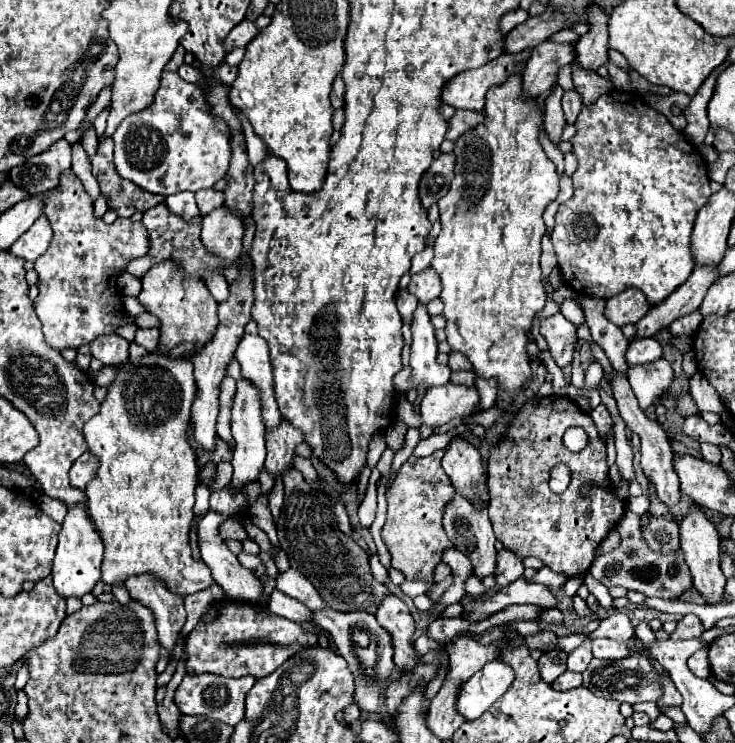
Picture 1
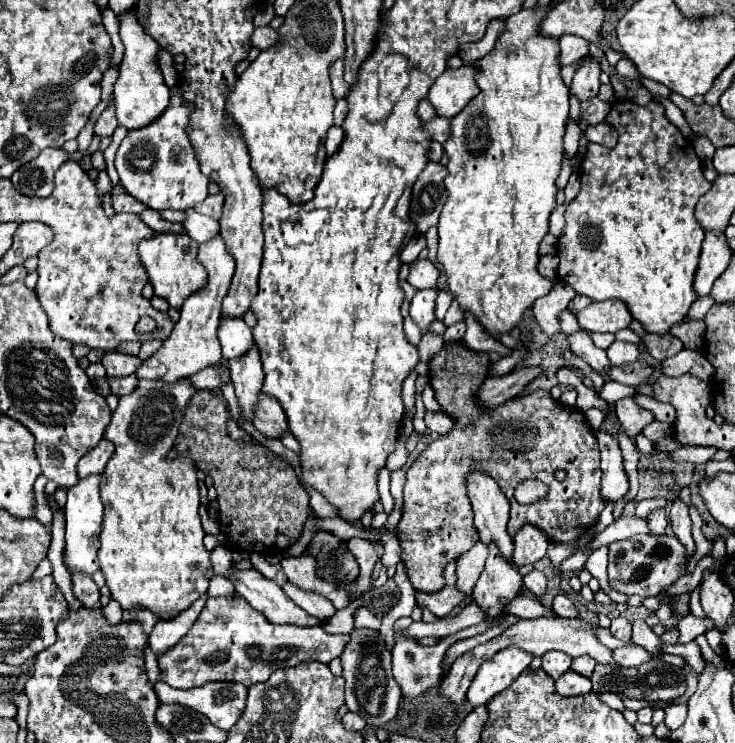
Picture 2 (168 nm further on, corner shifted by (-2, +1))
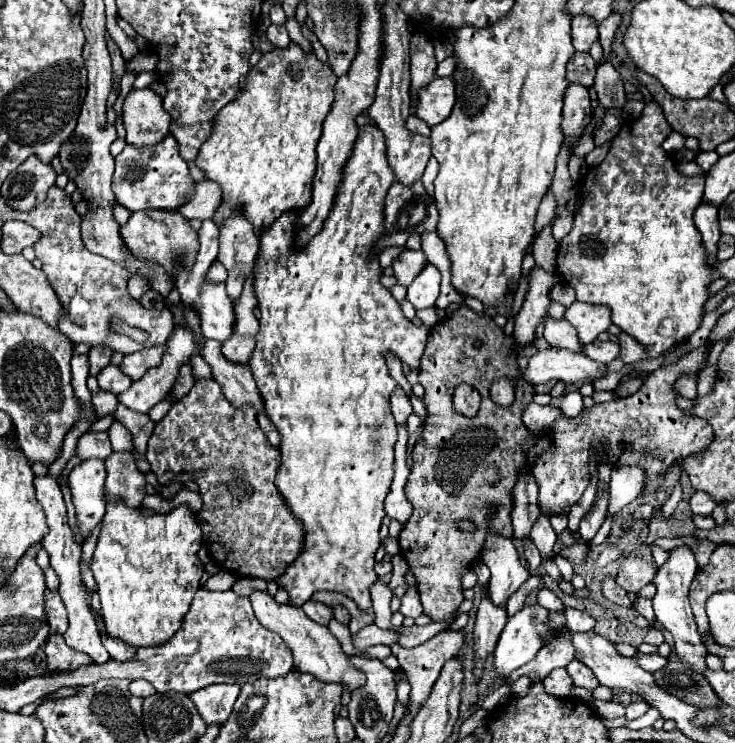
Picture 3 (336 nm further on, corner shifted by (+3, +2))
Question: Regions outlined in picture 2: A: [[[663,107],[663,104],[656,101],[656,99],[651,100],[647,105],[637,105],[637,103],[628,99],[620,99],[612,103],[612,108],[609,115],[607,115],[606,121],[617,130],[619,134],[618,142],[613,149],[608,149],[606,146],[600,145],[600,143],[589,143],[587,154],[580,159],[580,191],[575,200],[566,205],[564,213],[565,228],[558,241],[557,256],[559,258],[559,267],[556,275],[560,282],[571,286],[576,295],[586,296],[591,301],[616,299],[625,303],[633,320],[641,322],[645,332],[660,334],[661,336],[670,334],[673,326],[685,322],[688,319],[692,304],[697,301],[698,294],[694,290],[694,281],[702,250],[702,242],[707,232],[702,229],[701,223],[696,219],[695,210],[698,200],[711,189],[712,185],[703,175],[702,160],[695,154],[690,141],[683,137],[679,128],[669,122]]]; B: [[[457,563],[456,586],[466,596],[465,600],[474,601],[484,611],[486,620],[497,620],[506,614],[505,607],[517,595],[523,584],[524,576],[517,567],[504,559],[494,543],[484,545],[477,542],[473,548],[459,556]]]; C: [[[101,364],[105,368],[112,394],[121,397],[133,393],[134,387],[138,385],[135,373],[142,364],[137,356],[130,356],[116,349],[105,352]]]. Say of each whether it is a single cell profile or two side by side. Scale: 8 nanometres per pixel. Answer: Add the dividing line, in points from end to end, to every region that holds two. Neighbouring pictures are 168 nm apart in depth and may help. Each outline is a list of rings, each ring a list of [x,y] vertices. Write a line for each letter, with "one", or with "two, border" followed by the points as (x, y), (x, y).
A: one
B: two, border (486, 545), (487, 554), (484, 567), (472, 587), (472, 599)
C: two, border (134, 374), (131, 373), (124, 377), (107, 377)

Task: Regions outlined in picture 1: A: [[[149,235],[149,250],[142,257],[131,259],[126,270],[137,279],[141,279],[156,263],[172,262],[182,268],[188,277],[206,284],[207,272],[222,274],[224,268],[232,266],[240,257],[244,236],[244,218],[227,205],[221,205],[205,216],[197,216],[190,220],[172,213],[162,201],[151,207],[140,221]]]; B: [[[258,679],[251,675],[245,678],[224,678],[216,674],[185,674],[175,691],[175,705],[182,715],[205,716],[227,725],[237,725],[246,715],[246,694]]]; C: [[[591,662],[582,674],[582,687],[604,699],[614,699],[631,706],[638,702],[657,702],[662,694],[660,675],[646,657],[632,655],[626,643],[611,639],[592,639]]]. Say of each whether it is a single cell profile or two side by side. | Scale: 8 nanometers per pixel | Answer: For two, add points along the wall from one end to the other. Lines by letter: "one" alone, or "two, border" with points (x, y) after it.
A: two, border (202, 216), (199, 228), (200, 240), (204, 246), (223, 260), (224, 267)
B: one
C: two, border (630, 654), (617, 659), (593, 657)

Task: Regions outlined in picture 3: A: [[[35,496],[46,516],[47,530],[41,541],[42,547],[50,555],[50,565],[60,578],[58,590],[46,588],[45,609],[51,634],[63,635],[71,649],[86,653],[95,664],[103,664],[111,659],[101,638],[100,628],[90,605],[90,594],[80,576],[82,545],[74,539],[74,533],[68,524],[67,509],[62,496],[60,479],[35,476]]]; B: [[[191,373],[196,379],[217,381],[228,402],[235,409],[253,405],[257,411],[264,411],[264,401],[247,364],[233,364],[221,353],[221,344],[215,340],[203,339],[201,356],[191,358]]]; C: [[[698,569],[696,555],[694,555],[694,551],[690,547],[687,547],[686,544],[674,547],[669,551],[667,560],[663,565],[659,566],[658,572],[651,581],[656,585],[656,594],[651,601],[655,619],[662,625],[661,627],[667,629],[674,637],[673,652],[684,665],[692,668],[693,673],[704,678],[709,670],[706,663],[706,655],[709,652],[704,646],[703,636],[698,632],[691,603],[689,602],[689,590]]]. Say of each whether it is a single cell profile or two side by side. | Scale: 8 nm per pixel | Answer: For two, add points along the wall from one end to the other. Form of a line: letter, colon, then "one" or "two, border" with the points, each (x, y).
A: two, border (57, 590), (68, 622), (68, 626), (63, 634)
B: two, border (200, 356), (207, 362), (213, 377)
C: one

